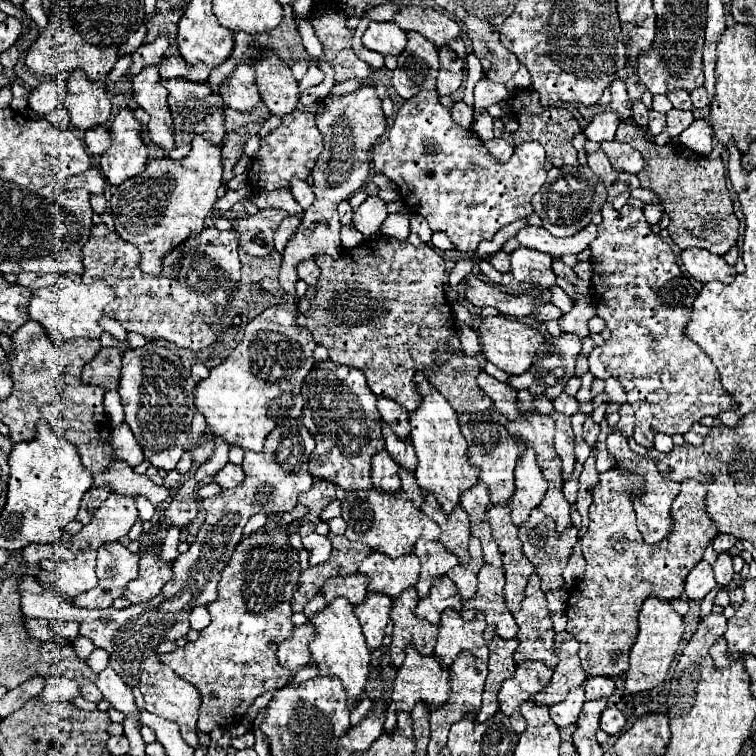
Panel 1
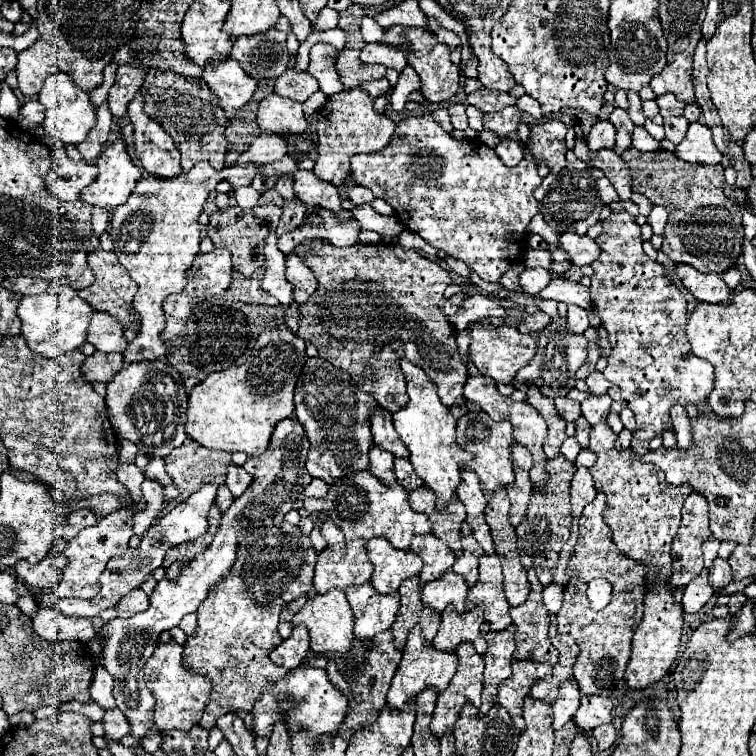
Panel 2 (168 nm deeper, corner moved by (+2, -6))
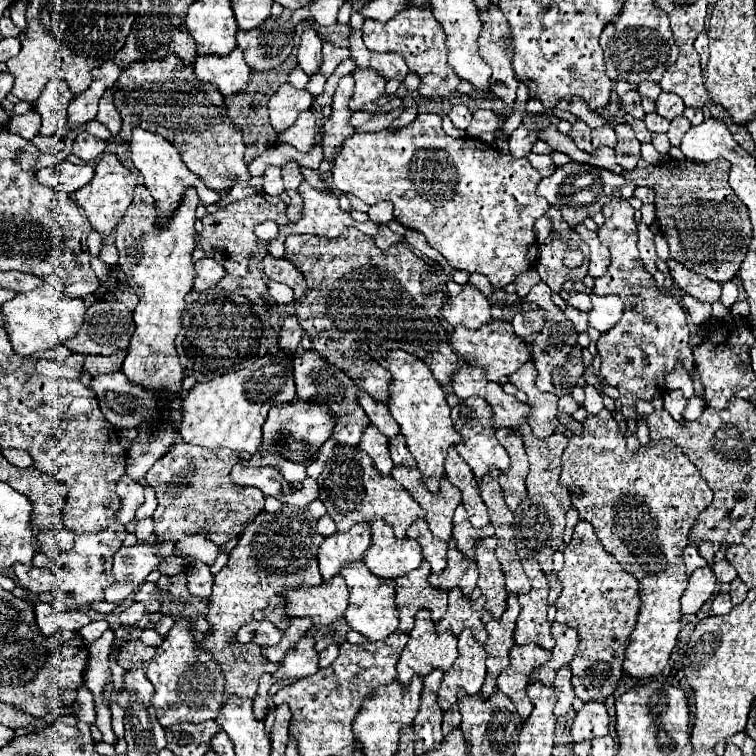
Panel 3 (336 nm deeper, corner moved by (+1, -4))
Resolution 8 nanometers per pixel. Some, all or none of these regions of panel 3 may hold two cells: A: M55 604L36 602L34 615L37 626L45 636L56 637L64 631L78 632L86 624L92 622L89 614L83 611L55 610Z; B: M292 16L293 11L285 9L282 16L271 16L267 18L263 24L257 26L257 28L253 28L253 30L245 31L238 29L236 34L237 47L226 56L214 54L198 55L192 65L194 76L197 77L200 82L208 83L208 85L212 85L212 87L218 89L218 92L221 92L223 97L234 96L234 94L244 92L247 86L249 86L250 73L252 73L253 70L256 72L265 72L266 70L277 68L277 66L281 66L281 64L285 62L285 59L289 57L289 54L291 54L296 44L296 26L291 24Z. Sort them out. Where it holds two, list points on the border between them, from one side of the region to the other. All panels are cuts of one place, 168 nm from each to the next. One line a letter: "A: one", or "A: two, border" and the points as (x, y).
A: one
B: two, border (237, 47), (241, 50), (245, 63), (252, 70)

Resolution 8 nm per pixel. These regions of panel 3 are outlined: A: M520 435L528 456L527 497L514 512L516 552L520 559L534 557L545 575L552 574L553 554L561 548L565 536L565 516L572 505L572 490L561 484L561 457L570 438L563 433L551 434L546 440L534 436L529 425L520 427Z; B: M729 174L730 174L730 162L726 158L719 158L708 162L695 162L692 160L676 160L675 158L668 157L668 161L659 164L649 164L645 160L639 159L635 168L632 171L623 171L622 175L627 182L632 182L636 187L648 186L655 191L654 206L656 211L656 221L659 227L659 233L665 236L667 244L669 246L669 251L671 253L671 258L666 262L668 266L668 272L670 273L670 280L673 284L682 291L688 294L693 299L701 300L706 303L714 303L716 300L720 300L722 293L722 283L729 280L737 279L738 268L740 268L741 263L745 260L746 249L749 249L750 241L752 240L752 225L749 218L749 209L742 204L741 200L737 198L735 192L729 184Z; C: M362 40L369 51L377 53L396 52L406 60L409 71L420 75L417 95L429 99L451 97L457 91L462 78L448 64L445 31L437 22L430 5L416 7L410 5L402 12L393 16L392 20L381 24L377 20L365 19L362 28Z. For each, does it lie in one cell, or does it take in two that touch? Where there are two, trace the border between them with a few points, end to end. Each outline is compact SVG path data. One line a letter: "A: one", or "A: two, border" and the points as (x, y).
A: one
B: two, border (671, 258), (676, 259), (696, 273), (721, 283)
C: one

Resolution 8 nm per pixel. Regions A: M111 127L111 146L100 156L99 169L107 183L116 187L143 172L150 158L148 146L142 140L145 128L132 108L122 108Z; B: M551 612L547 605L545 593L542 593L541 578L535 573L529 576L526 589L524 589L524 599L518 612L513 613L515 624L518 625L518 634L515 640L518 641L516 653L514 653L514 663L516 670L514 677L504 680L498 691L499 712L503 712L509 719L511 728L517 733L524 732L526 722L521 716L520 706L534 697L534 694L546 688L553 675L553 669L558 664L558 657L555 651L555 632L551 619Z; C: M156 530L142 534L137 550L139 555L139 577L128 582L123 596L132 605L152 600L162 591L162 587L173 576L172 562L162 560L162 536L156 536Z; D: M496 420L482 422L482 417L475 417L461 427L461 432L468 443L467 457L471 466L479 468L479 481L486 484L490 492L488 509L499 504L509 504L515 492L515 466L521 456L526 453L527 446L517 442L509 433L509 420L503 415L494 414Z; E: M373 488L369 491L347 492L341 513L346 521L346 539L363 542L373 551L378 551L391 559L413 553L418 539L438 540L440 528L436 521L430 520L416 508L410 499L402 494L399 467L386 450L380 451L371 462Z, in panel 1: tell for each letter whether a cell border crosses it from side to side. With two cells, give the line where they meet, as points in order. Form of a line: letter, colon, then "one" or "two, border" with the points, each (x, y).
A: one
B: two, border (516, 665), (525, 659), (533, 659), (543, 661), (552, 669)
C: one
D: one
E: two, border (373, 488), (391, 494), (401, 493)

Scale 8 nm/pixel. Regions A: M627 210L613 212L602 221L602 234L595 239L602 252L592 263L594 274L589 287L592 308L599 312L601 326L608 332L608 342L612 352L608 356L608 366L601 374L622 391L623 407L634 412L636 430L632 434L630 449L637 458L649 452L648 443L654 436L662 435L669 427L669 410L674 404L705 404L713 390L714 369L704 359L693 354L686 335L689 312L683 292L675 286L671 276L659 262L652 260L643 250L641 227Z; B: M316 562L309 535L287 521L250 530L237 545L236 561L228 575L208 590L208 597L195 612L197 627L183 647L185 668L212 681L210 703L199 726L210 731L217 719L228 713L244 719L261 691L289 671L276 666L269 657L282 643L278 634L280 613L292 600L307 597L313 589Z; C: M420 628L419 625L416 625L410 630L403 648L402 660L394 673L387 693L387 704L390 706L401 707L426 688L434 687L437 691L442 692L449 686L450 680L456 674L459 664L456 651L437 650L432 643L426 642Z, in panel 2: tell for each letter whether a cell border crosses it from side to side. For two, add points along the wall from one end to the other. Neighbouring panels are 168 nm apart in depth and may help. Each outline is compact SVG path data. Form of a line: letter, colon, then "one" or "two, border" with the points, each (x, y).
A: one
B: one
C: one

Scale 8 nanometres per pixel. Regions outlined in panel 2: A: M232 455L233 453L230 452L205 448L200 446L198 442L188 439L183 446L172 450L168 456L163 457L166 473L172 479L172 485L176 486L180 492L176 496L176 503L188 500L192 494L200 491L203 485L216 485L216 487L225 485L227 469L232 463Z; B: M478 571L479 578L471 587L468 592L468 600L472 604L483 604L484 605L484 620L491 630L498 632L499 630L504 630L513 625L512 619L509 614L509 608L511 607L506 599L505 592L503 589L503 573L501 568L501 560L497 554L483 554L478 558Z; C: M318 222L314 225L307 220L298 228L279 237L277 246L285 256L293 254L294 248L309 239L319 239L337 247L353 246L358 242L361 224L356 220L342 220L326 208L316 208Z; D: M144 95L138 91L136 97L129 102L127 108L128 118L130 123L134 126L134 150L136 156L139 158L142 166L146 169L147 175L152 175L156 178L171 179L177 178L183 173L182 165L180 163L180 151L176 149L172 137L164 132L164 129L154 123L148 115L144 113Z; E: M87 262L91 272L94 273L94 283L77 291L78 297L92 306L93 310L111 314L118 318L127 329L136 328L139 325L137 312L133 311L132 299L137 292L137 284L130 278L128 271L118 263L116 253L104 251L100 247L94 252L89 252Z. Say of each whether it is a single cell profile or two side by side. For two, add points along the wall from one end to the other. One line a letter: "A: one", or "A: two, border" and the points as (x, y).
A: one
B: one
C: one
D: one
E: one

